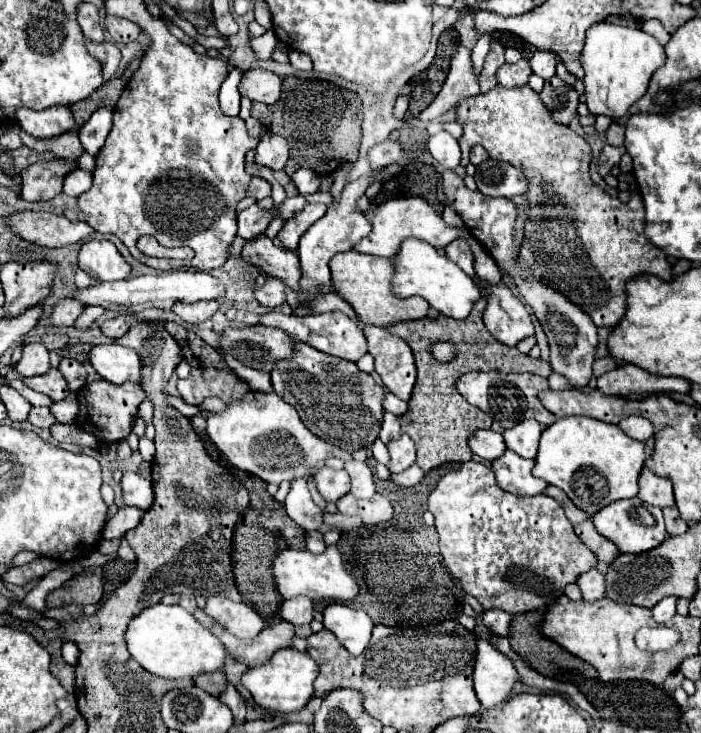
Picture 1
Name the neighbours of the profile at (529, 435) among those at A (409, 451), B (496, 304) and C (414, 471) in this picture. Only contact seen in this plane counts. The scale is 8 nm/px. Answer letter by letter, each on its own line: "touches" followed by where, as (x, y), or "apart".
A: apart
B: apart
C: apart

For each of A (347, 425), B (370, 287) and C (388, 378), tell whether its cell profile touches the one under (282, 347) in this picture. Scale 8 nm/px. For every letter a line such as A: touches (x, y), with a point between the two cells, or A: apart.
A: touches (284, 359)
B: apart
C: apart

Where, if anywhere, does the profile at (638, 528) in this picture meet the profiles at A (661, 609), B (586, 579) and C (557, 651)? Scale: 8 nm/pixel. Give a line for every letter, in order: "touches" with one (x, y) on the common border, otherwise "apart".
A: apart
B: apart
C: apart

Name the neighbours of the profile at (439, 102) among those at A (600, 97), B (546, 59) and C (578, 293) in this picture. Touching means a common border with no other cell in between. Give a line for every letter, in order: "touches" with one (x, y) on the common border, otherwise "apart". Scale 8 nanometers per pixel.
A: apart
B: apart
C: touches (465, 98)

